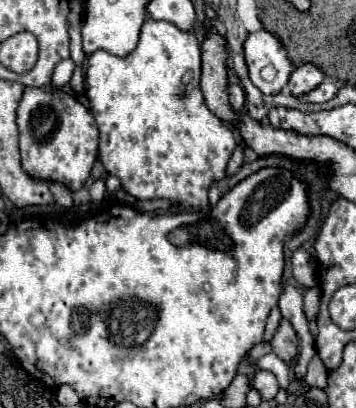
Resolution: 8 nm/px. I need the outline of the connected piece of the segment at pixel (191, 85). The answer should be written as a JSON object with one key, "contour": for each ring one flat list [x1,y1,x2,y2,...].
{"contour":[[146,19,138,47,130,55,116,57,108,51,96,51,88,57,86,95,100,131,100,161,110,175,120,179,124,191,142,201,176,199,180,207,208,207,208,187,214,179,224,179,236,139,204,103,200,91,200,43,194,31,180,31,174,23]]}

